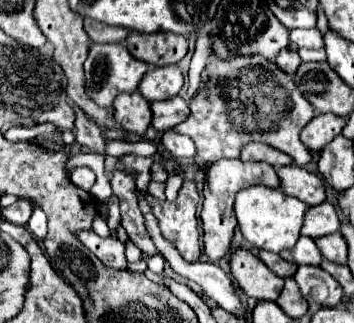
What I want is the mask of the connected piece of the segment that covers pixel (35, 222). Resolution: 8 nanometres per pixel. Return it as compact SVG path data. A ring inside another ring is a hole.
M33 205L35 209L33 209L33 215L31 215L31 219L29 219L29 231L35 235L35 239L37 241L43 241L45 239L45 235L47 235L47 219L45 219L45 213L37 207L37 205Z

